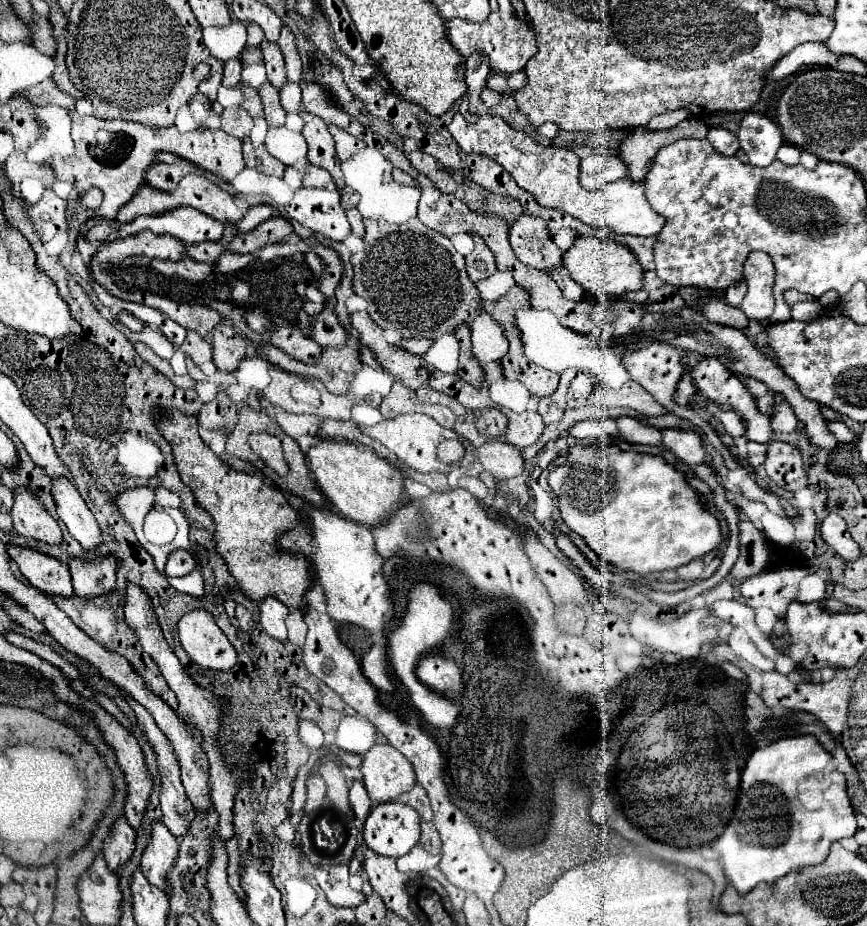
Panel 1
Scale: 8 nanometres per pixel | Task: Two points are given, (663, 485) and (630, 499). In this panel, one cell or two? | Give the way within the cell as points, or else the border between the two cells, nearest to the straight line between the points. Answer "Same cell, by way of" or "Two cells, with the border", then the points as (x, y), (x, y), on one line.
Same cell, by way of (651, 496)

